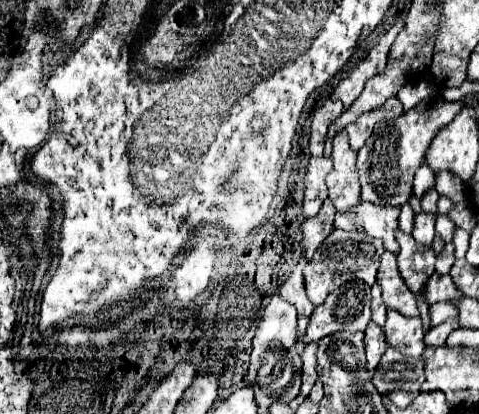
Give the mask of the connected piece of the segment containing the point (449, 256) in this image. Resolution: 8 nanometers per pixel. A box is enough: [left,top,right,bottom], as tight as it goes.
[435,243,455,275]

